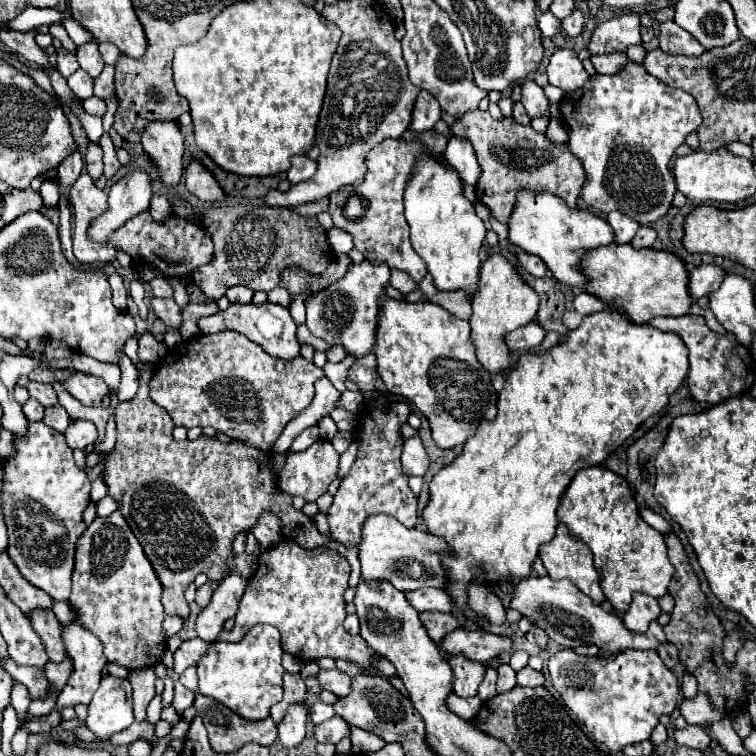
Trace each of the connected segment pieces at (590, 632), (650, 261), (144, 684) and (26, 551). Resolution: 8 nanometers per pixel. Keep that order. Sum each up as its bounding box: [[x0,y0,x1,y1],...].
[[509,575,667,651],[581,243,693,323],[129,671,155,721],[1,421,91,601]]

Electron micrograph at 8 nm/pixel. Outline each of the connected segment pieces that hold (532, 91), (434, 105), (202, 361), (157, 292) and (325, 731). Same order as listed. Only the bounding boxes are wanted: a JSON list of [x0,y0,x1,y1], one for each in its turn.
[[521,79,549,117],[409,91,441,133],[149,331,323,453],[149,275,173,298],[315,715,351,743]]

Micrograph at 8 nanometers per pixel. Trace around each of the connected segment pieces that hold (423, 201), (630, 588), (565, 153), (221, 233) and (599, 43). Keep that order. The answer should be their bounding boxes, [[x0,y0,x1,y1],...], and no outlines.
[[405,153,487,297],[557,465,673,613],[451,111,585,223],[193,203,333,299],[589,13,641,53]]

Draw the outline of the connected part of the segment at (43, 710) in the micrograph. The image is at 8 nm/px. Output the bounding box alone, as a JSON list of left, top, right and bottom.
[29,695,57,715]

